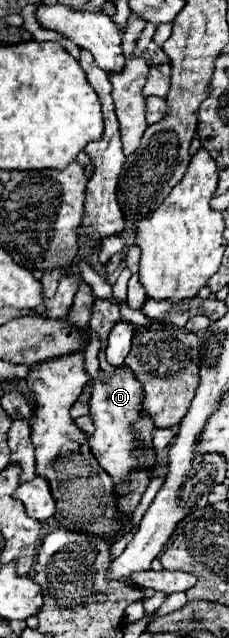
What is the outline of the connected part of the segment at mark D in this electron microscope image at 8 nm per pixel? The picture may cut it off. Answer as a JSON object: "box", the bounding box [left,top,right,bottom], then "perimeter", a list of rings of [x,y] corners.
{"box":[88,366,142,480],"perimeter":[[[116,366],[112,370],[98,370],[98,378],[90,380],[90,418],[94,422],[94,434],[88,438],[90,450],[98,464],[114,478],[124,480],[130,470],[136,470],[140,462],[136,462],[136,440],[130,432],[130,424],[138,418],[142,410],[142,386],[136,382],[132,370],[126,366]]]}

